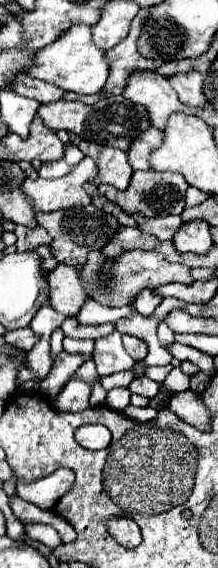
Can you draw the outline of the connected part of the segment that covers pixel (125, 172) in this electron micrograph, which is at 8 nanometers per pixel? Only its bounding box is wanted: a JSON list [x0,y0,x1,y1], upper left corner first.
[69,133,133,189]

